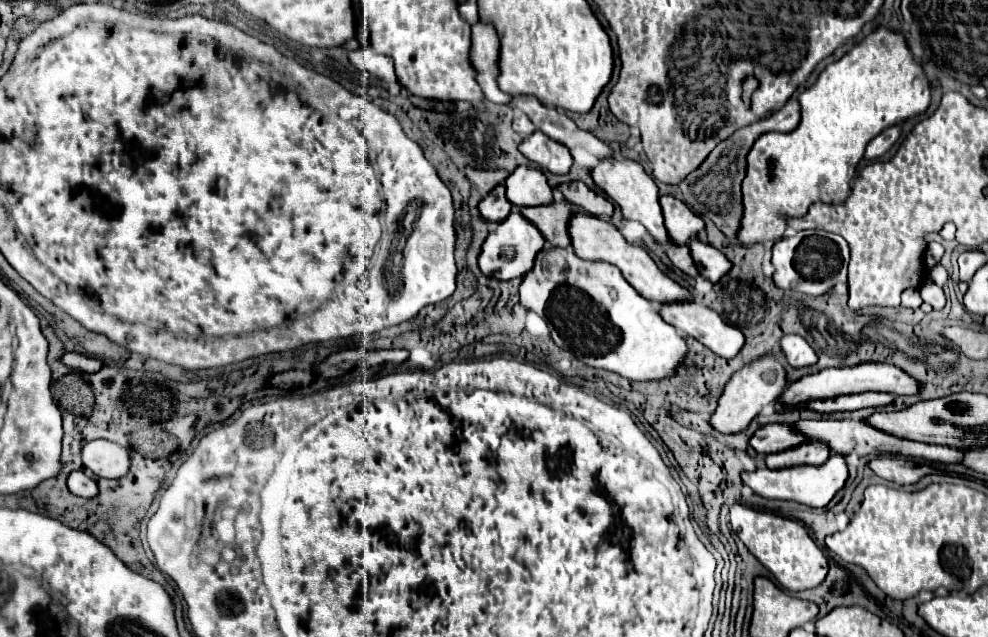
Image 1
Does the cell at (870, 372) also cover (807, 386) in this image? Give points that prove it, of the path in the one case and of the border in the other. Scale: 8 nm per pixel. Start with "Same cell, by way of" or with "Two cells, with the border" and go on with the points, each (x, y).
Same cell, by way of (838, 381)

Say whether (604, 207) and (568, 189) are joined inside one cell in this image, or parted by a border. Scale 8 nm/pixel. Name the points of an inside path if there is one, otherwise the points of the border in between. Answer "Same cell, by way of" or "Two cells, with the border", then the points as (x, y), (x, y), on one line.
Same cell, by way of (585, 201)

